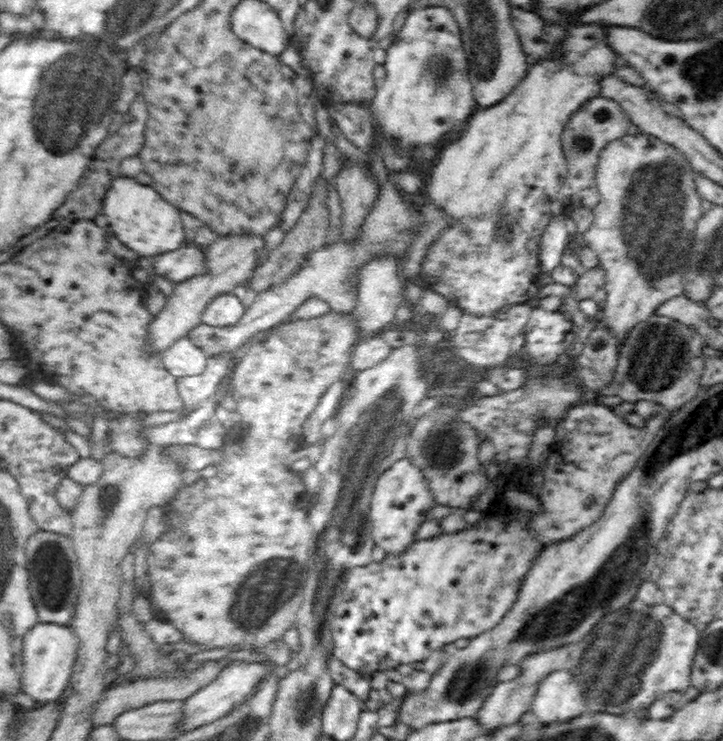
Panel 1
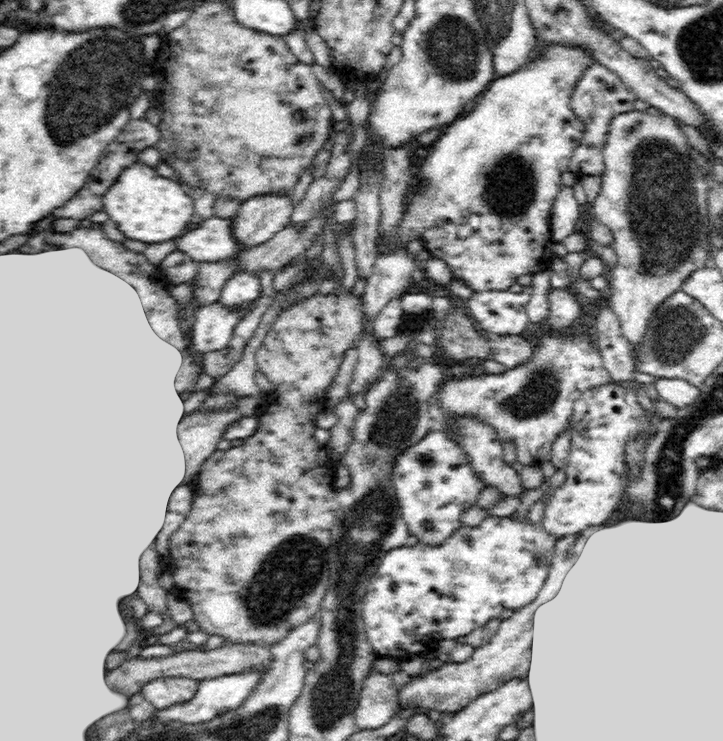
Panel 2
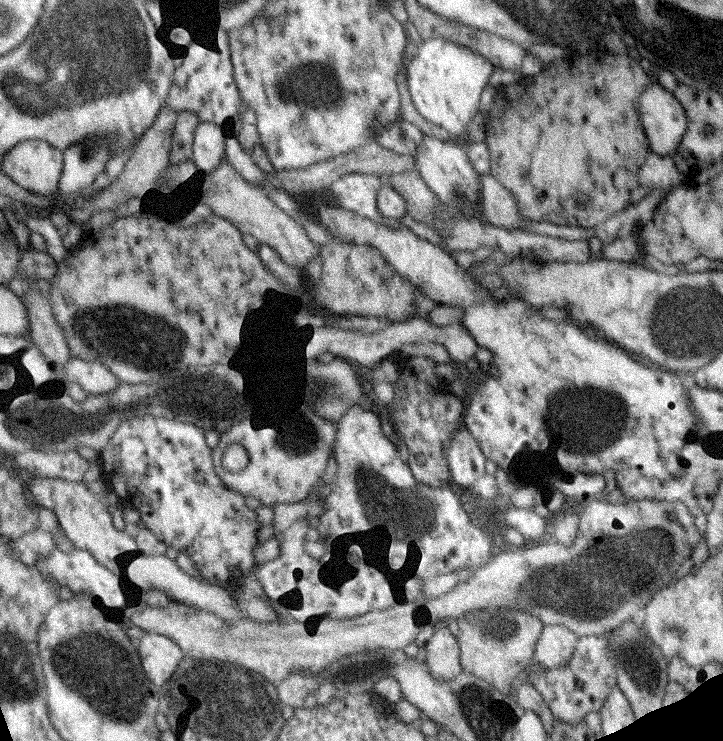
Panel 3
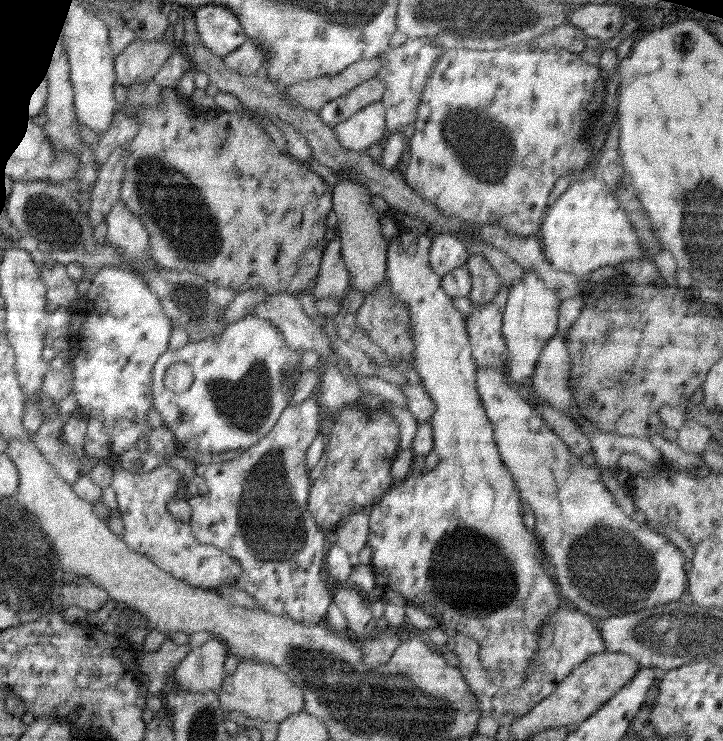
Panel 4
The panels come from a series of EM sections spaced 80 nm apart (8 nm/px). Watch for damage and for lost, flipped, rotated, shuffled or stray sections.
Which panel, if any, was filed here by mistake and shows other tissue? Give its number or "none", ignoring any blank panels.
none

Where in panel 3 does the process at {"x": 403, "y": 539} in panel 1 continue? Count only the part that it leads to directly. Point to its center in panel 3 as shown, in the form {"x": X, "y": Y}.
{"x": 287, "y": 446}

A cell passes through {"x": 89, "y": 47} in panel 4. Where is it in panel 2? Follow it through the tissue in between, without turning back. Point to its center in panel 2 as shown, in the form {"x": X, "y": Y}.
{"x": 217, "y": 696}

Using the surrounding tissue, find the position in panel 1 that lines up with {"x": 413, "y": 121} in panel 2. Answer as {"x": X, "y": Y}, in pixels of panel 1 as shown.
{"x": 400, "y": 151}

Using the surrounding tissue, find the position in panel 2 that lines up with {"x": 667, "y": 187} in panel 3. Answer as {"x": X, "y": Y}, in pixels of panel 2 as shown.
{"x": 317, "y": 31}

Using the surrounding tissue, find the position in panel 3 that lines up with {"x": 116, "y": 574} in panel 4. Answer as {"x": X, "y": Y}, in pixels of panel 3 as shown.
{"x": 315, "y": 651}

